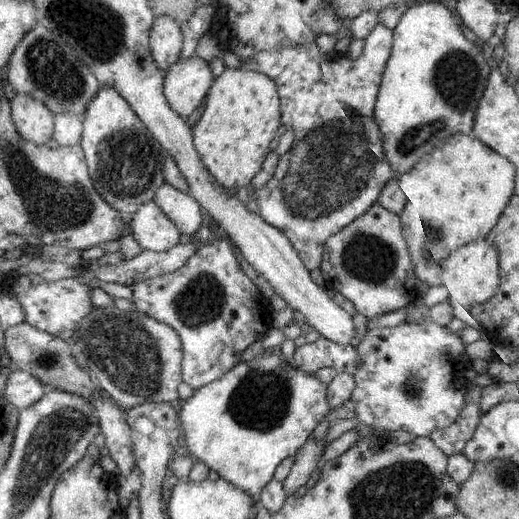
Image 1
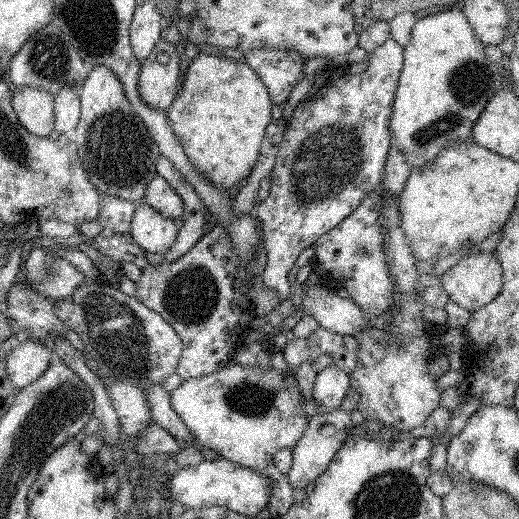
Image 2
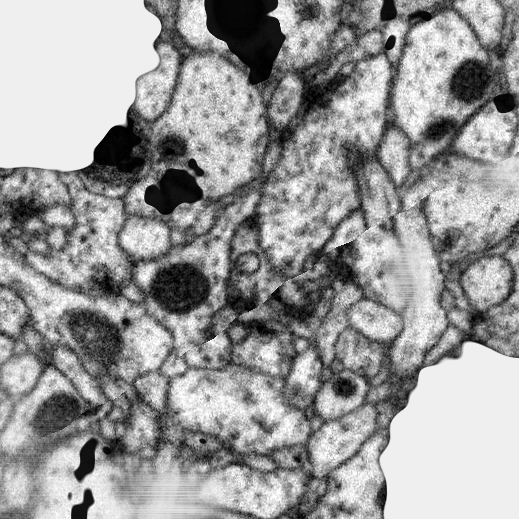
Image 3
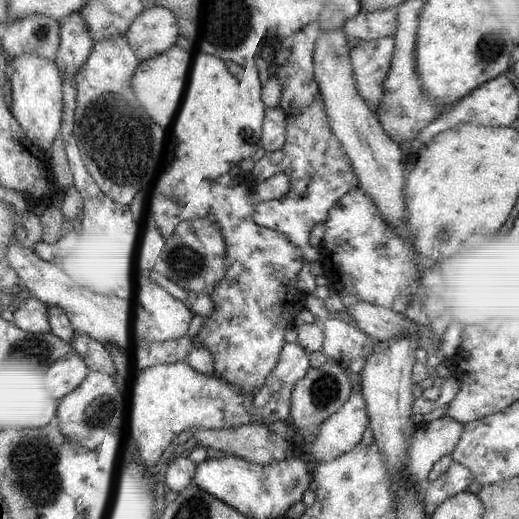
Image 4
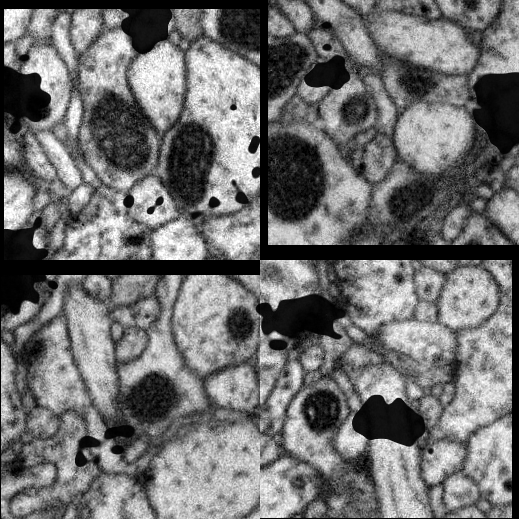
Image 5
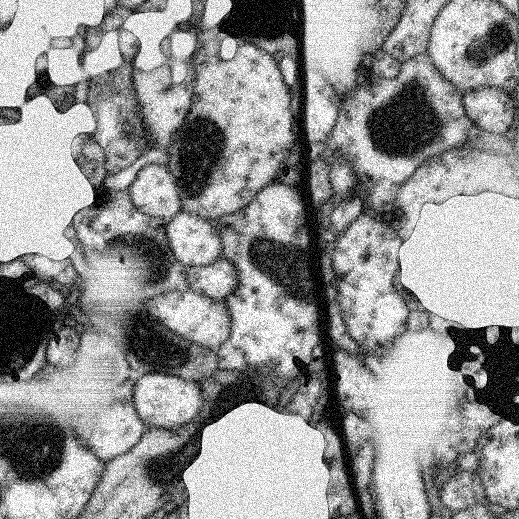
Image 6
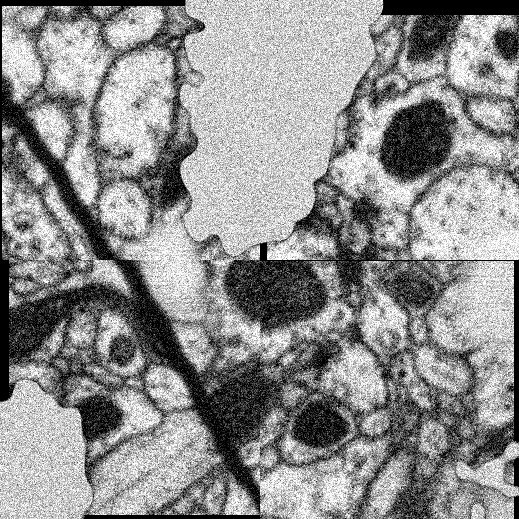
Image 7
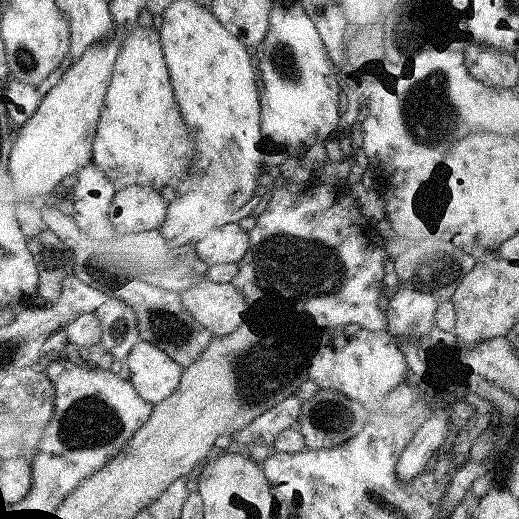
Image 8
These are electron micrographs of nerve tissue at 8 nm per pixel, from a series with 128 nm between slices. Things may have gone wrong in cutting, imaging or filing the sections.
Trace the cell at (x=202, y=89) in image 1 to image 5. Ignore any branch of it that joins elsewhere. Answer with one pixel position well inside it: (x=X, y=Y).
(x=158, y=76)

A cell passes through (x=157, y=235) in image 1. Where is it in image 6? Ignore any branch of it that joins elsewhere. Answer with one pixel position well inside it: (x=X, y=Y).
(x=195, y=243)

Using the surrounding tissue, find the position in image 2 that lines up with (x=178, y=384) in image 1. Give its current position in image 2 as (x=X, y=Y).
(x=170, y=376)

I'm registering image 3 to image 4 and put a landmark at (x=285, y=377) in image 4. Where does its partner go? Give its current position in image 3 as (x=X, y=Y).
(x=304, y=385)

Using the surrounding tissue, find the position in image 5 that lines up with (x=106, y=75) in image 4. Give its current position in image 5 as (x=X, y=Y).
(x=109, y=76)

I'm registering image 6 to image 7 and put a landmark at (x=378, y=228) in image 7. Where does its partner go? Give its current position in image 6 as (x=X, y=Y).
(x=359, y=213)

